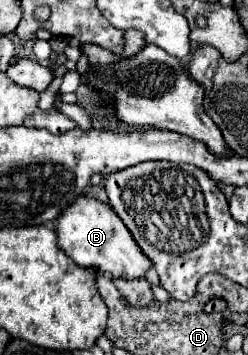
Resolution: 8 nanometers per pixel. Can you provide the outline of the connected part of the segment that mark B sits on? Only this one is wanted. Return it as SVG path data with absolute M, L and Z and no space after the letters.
M79 196L75 204L69 204L69 208L59 214L55 232L59 248L79 266L97 268L113 278L143 278L145 270L153 266L135 244L131 232L127 232L127 226L119 220L119 216L115 216L113 208L97 198Z

